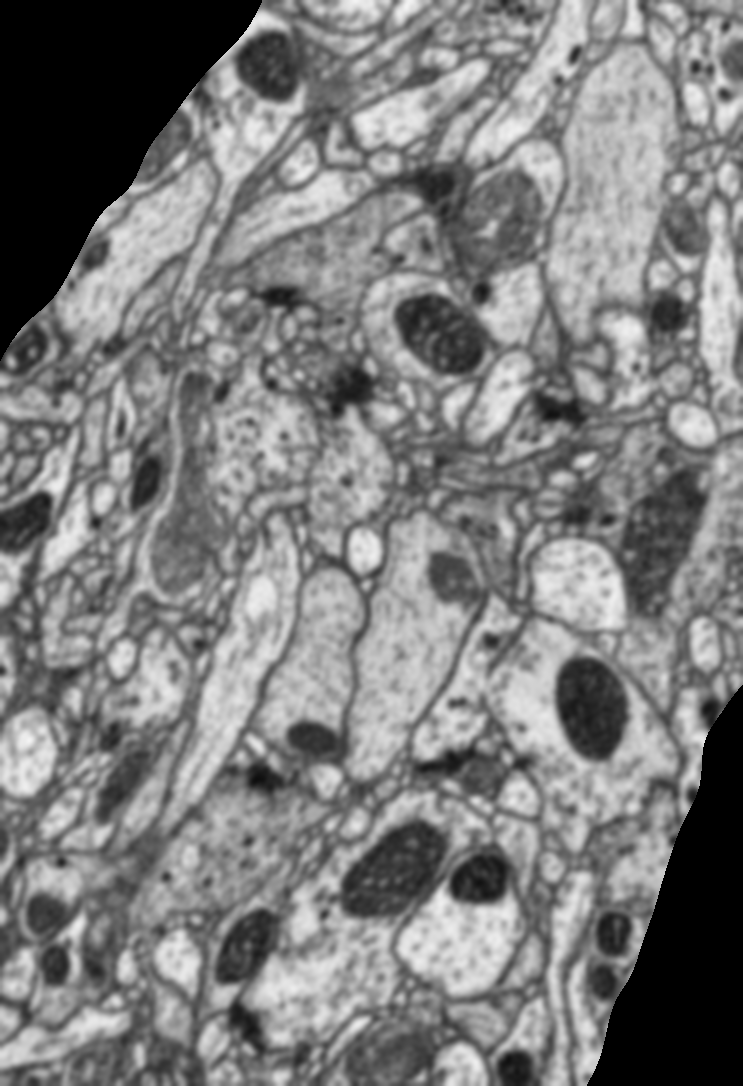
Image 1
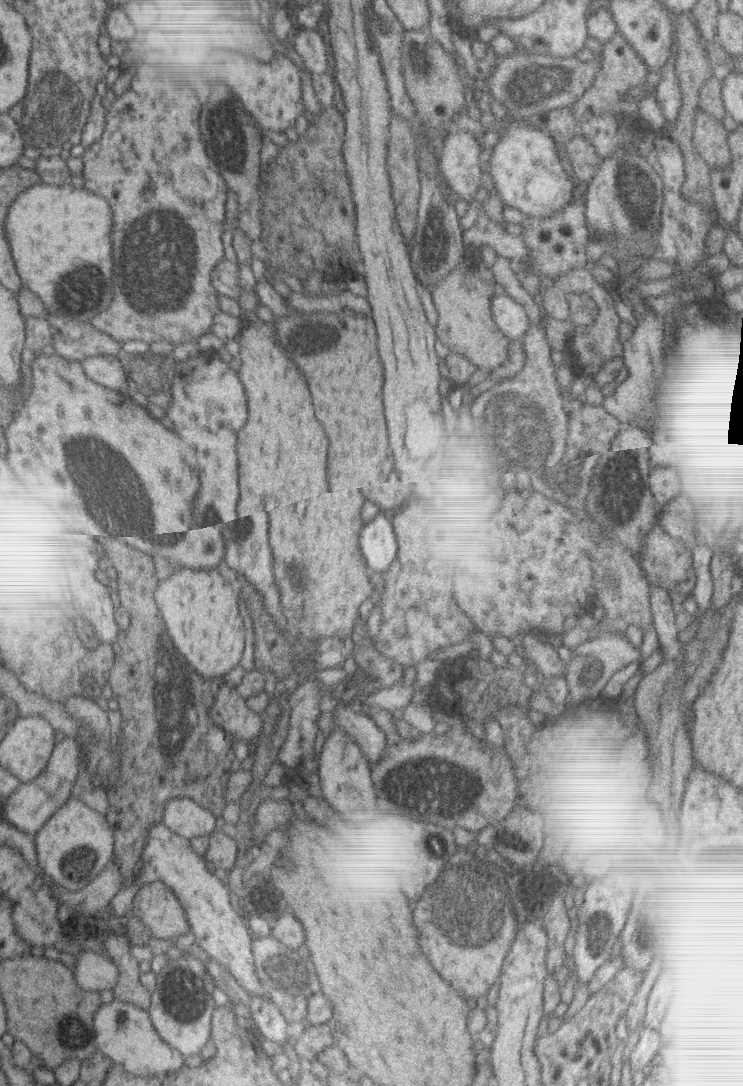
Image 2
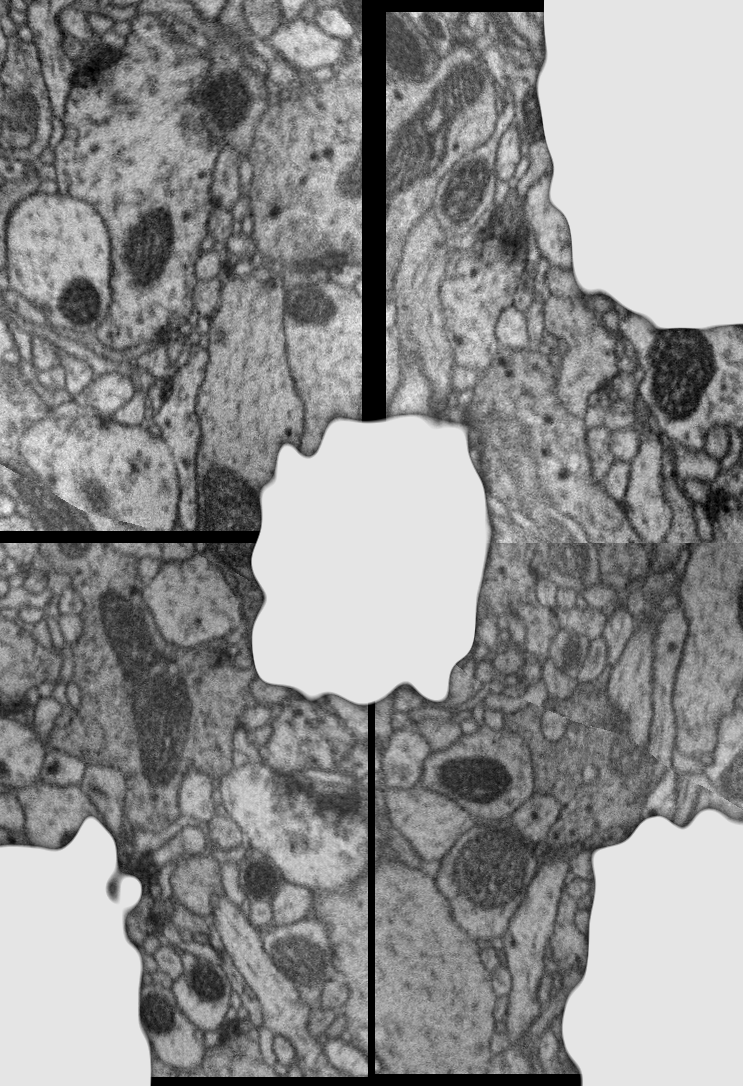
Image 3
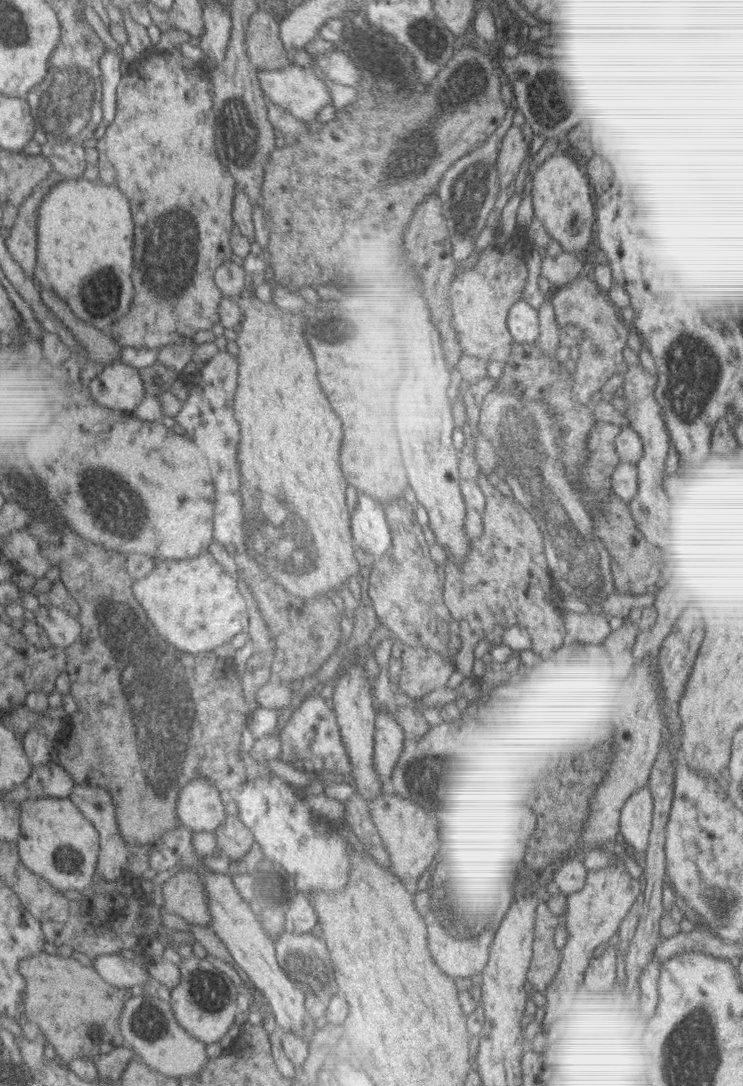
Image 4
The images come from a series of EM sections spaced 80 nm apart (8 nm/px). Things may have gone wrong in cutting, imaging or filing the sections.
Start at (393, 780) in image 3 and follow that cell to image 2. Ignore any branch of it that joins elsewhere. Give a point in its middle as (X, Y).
(363, 730)

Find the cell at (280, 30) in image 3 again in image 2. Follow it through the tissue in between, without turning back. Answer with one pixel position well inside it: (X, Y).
(270, 93)

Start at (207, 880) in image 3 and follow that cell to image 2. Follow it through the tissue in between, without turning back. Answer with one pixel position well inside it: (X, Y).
(155, 905)

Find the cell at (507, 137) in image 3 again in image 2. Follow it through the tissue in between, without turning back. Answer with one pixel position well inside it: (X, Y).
(459, 163)

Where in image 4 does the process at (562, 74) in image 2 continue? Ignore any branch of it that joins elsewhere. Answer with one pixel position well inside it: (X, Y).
(554, 98)

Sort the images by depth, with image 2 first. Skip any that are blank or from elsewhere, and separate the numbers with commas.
2, 1, 4, 3

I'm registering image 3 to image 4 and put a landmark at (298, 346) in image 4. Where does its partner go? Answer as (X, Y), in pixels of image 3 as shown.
(266, 331)

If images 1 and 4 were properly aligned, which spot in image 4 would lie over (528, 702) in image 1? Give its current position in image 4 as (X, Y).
(162, 468)

